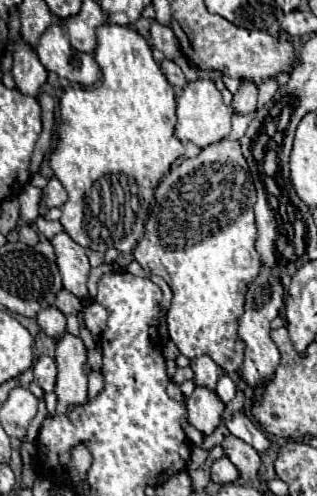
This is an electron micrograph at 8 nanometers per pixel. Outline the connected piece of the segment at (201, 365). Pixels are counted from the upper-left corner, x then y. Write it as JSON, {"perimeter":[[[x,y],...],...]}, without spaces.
{"perimeter":[[[198,355],[190,359],[190,367],[194,369],[194,383],[196,385],[210,385],[210,389],[214,389],[216,381],[218,381],[218,373],[220,367],[212,361],[210,355]]]}

